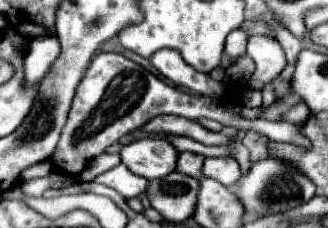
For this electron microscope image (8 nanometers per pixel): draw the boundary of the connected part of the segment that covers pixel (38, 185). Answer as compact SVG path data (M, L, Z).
M52 173L52 175L48 175L46 179L32 179L32 181L22 183L20 189L22 189L22 193L24 193L26 197L42 197L42 193L48 189L48 181L52 181L52 177L64 177L64 175Z

